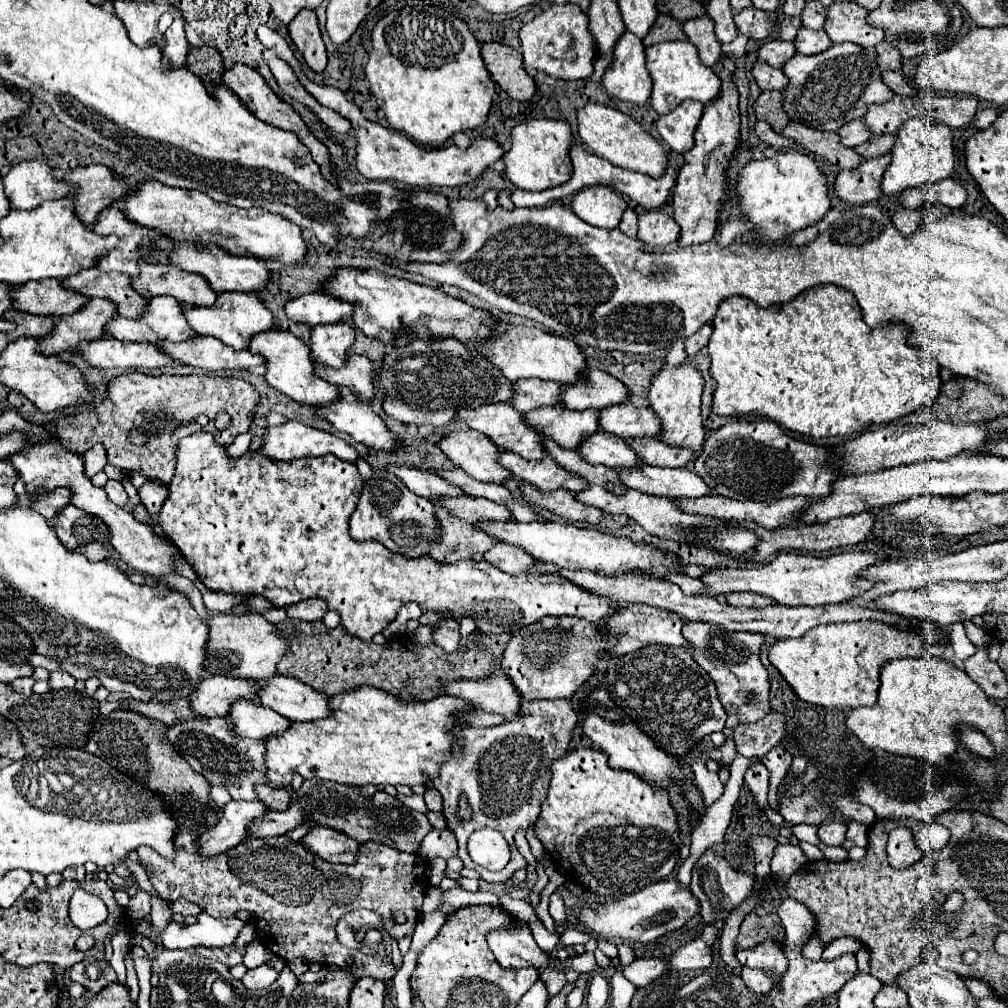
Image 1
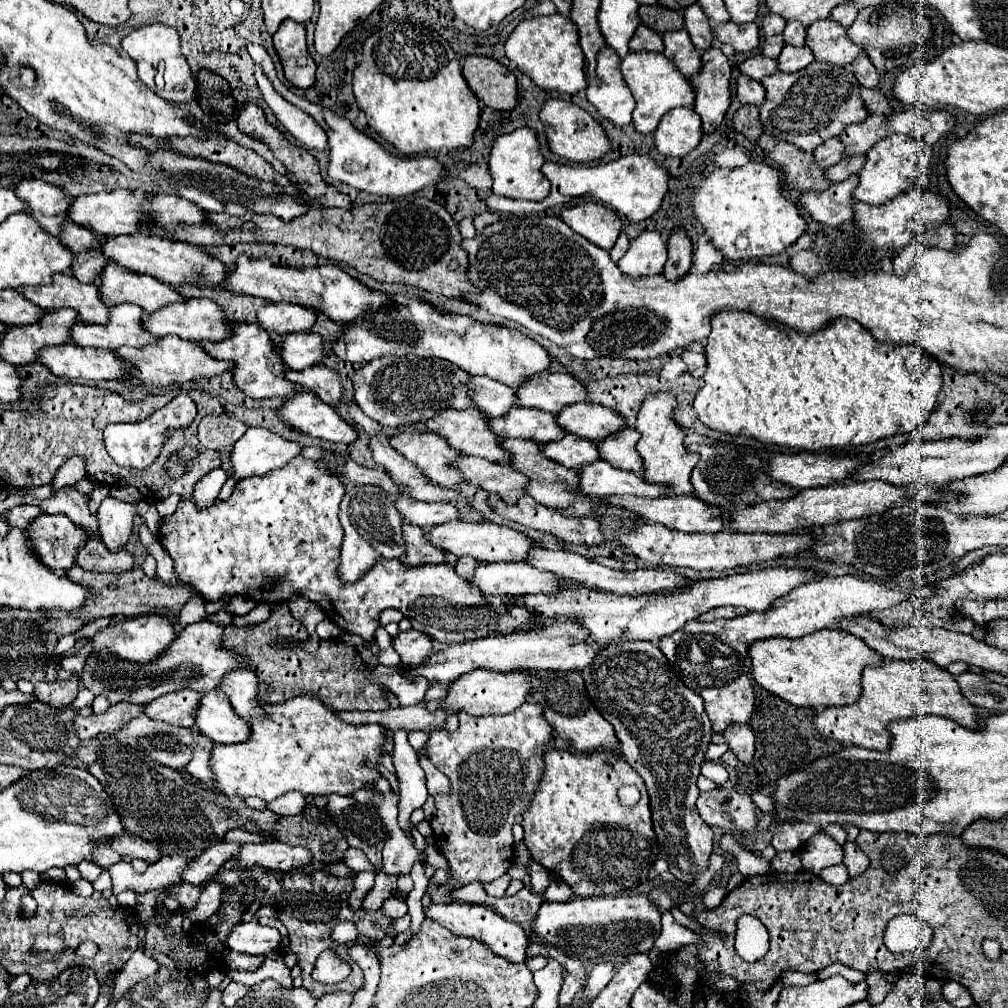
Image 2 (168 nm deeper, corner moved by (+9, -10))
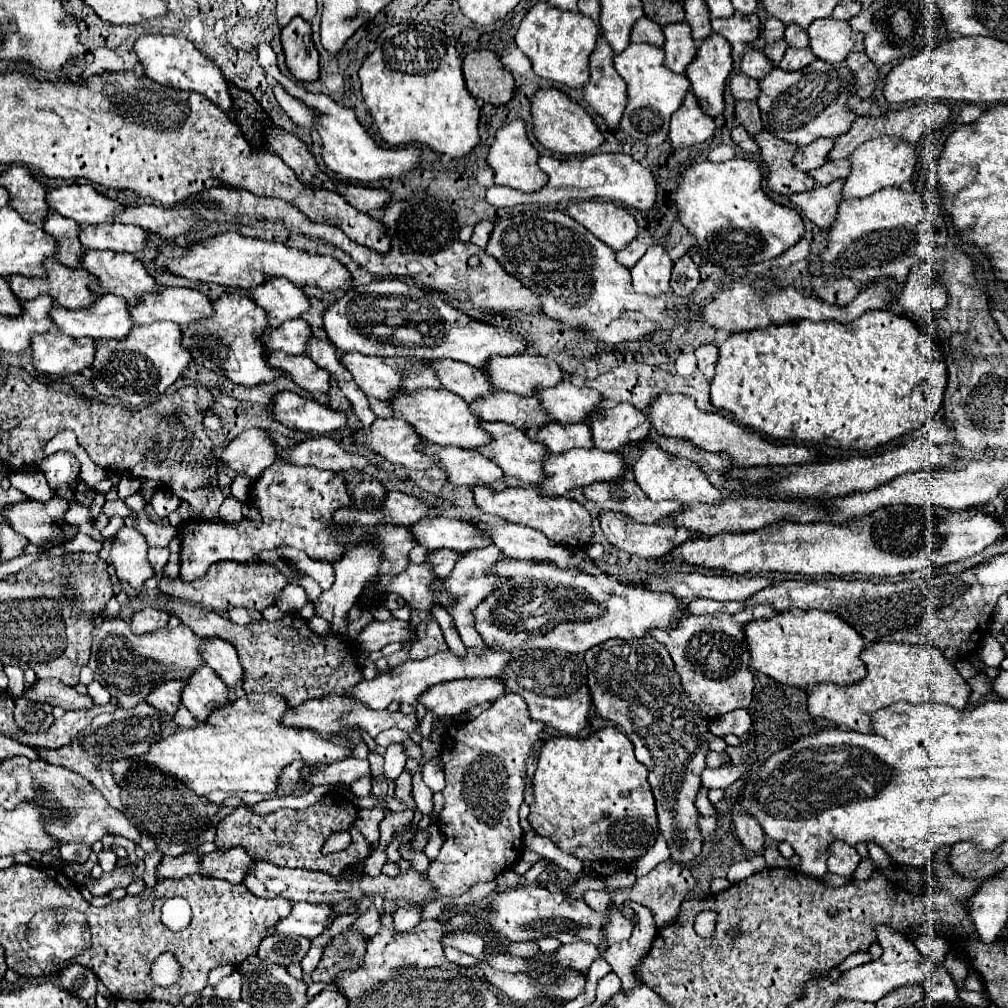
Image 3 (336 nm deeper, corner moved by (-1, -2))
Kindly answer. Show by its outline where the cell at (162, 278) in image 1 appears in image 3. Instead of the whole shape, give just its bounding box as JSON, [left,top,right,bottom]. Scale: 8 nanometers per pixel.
[81,250,157,306]

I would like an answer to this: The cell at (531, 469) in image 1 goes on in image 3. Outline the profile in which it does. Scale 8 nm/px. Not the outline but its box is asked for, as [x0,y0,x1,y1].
[417,442,503,490]

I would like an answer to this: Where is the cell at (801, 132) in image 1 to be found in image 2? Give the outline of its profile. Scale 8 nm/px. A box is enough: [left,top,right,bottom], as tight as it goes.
[757,134,831,190]

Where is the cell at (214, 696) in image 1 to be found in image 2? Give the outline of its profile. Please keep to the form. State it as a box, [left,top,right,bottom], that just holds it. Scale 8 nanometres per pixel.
[147,690,199,728]

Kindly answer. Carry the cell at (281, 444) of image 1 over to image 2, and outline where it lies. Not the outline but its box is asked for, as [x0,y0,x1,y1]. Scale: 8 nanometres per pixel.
[231,426,303,480]

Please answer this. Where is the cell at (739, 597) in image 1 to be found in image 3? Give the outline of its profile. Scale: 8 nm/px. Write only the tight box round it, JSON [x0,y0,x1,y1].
[685,598,745,614]

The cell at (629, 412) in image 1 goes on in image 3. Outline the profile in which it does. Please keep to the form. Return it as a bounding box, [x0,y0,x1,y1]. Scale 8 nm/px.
[537,376,601,424]

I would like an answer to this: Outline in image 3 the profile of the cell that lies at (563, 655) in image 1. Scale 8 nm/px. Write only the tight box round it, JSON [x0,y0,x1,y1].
[421,678,505,718]

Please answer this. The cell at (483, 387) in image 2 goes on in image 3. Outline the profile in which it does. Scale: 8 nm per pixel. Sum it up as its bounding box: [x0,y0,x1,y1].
[431,358,493,402]

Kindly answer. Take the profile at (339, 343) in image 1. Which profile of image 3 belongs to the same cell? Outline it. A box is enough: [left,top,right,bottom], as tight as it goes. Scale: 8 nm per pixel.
[261,318,311,354]

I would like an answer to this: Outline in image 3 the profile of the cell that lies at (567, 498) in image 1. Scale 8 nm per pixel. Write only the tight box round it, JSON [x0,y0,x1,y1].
[473,486,591,548]

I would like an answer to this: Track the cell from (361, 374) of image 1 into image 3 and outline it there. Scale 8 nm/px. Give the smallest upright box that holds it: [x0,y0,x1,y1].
[267,352,329,394]

